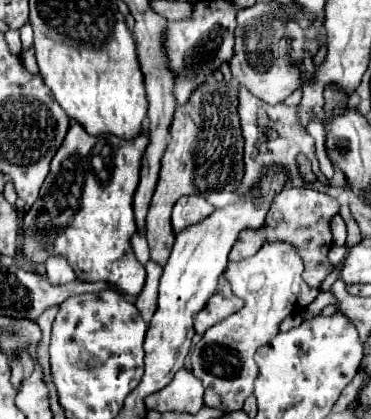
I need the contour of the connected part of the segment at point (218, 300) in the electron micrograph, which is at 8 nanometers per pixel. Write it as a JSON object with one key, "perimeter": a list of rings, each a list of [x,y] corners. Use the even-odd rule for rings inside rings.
{"perimeter":[[[221,277],[217,293],[209,299],[209,305],[205,305],[205,309],[201,309],[201,313],[197,313],[195,317],[195,331],[203,335],[209,327],[239,311],[241,305],[243,301],[229,289],[229,283],[225,281],[225,277]]]}

